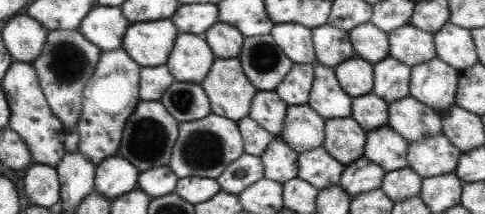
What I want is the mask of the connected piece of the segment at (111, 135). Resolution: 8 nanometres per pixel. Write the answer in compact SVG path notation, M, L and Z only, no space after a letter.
M121 47L101 51L92 77L82 87L82 111L74 127L78 132L76 150L85 154L95 166L117 152L125 120L139 102L137 92L140 69Z

